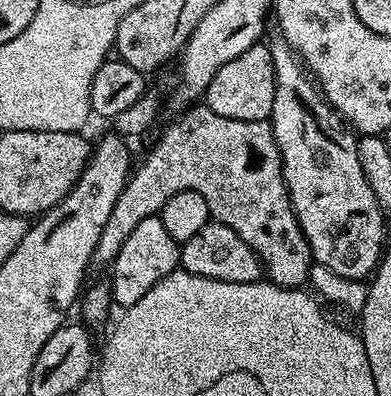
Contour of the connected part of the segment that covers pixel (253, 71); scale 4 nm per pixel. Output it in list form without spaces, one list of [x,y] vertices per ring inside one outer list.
[[[261,42],[250,46],[238,58],[230,58],[214,78],[210,78],[210,86],[204,92],[203,103],[214,114],[222,118],[238,118],[238,122],[258,122],[268,120],[274,106],[274,90],[276,89],[276,75],[272,50],[267,43]]]

